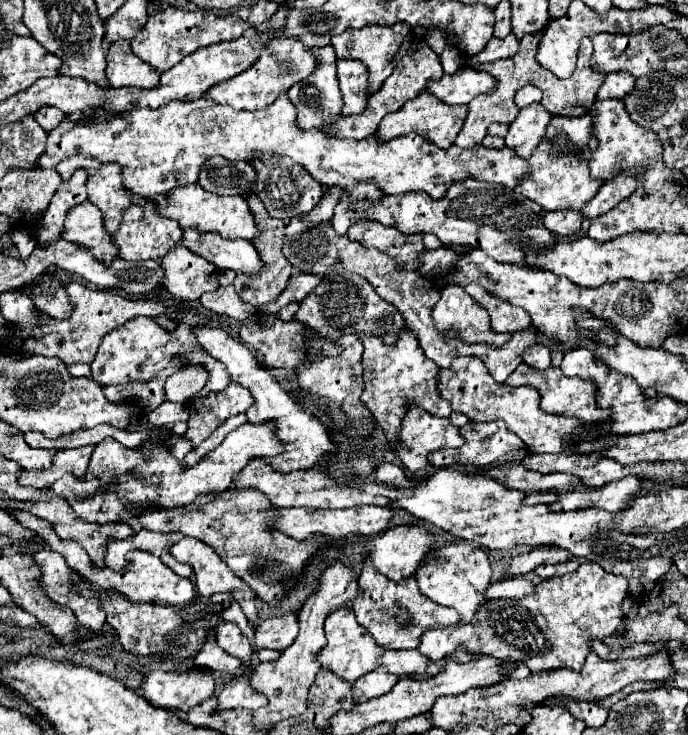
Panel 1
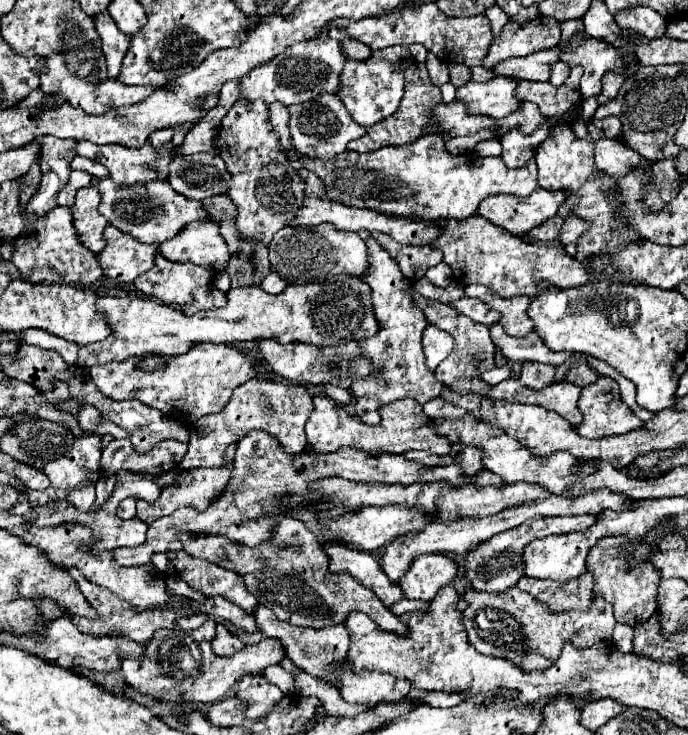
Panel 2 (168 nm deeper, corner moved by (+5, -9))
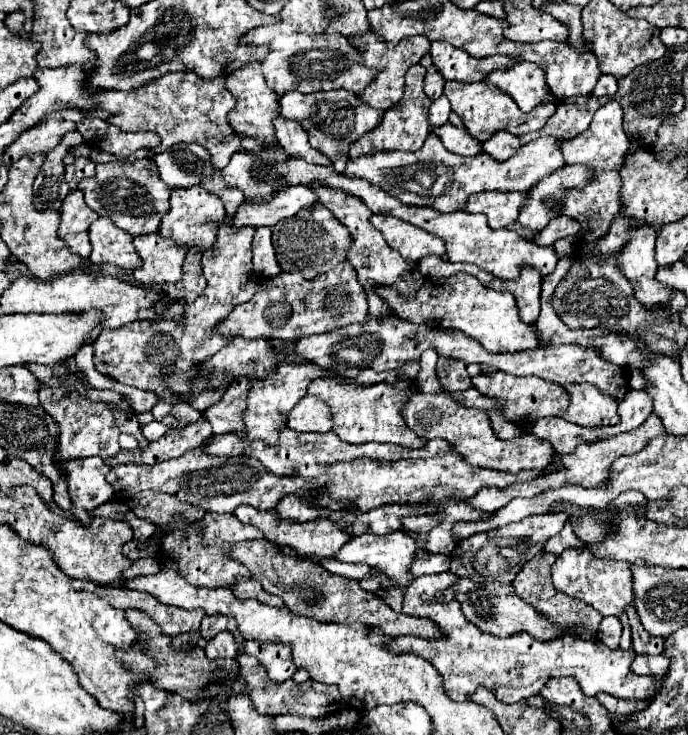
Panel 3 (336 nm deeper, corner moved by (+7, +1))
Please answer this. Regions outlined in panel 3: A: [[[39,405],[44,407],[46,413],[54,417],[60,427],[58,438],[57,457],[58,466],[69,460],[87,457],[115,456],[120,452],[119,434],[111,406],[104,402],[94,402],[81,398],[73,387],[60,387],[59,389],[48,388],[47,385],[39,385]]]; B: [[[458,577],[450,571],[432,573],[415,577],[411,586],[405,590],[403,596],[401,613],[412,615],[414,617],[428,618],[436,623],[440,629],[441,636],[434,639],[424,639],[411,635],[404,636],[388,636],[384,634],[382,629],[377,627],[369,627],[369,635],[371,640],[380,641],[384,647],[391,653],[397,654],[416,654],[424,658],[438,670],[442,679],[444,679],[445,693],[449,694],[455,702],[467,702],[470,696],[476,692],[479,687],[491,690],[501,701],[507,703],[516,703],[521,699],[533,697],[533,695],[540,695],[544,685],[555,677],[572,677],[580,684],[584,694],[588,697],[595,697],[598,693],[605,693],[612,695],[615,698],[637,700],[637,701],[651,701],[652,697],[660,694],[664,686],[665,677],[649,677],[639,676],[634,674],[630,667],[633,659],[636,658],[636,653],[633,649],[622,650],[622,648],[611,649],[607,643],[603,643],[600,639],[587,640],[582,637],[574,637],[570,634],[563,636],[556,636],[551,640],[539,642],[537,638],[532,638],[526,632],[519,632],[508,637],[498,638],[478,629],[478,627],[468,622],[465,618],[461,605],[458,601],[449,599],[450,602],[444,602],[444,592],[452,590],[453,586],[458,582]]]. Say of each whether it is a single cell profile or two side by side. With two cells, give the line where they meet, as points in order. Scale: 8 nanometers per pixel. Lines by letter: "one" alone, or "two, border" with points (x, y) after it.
A: one
B: one

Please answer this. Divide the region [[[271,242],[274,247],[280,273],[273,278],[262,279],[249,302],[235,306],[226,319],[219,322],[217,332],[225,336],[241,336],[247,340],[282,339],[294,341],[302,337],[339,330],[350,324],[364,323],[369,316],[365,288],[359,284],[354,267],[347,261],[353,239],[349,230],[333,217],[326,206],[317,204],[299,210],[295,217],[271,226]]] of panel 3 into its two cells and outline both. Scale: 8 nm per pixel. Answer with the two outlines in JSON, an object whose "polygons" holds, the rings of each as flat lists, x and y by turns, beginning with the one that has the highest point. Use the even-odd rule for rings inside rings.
{"polygons":[[[321,204,299,210,295,217,271,226,271,232,271,242,281,271,299,274,303,279,327,273,347,260,349,247,353,243,349,230]],[[347,260,333,270,312,279,280,271,273,278,262,279,249,302,235,306,226,319,219,322,217,332,225,336,241,336,247,340,282,339,294,341,302,337,339,330,350,324,364,323,369,316,365,288,359,284,354,267]]]}

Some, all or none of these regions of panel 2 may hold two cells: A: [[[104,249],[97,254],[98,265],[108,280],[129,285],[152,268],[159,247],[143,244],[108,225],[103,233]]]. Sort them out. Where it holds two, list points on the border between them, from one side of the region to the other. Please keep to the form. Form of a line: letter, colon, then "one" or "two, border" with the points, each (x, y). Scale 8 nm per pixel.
A: one

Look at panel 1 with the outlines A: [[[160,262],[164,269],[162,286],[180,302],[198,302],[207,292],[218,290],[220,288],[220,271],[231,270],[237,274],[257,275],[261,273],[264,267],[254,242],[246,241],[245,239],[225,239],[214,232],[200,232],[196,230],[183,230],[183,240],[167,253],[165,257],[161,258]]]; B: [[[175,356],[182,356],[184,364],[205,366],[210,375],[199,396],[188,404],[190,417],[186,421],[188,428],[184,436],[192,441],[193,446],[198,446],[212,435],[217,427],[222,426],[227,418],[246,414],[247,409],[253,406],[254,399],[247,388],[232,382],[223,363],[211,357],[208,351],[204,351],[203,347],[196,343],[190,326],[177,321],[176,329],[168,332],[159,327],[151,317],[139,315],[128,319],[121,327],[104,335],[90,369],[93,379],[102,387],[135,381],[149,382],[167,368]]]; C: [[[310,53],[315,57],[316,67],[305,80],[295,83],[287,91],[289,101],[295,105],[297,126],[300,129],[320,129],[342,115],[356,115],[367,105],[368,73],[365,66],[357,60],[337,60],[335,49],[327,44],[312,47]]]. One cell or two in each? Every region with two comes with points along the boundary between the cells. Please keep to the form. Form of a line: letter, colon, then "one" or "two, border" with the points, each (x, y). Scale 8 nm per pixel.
A: two, border (180, 244), (192, 252), (203, 256), (220, 270)
B: two, border (232, 382), (229, 382), (220, 390), (211, 391), (198, 397)
C: two, border (338, 60), (335, 66), (336, 78), (341, 93), (342, 104), (340, 111), (342, 113)

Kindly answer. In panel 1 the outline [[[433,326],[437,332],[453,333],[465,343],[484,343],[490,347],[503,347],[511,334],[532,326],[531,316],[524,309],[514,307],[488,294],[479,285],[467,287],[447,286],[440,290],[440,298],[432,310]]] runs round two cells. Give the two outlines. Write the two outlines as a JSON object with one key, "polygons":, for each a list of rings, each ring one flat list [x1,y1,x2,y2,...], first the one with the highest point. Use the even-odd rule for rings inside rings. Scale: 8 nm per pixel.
{"polygons":[[[470,284,464,289,487,312,491,332,513,334,532,326,531,316,524,309,496,299,479,285]],[[447,286,440,290,440,298,432,310,433,326,437,332,453,333,455,337,465,343,484,343,490,347,503,347,507,339,511,338,509,333,494,333,490,331,490,321,487,312,475,300,467,294,464,288]]]}

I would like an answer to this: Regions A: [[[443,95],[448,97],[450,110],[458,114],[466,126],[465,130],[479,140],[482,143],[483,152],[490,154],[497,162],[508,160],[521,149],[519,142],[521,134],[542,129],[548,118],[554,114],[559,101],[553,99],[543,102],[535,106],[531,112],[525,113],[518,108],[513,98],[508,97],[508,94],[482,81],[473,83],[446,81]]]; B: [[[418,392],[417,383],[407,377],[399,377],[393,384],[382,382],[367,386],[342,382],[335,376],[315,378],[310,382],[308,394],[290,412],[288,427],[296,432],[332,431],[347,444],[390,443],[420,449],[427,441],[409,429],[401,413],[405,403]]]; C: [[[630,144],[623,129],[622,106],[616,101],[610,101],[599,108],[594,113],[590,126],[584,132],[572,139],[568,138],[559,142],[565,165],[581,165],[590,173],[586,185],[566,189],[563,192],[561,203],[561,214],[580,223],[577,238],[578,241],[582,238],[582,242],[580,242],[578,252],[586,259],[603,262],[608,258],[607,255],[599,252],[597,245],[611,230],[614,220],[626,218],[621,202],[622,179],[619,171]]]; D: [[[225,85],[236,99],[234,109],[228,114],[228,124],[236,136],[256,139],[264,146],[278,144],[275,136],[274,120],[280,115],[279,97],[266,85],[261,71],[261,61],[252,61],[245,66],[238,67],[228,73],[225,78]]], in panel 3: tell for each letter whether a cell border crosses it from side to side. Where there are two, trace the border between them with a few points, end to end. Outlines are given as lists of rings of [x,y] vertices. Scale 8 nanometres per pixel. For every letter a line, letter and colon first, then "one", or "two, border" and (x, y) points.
A: two, border (518, 136), (500, 129), (482, 143)
B: two, border (307, 394), (316, 395), (327, 406), (331, 417), (331, 430)
C: one
D: one

